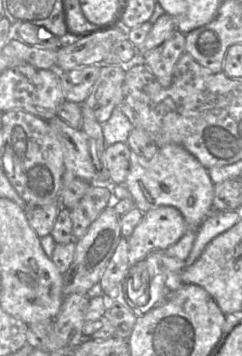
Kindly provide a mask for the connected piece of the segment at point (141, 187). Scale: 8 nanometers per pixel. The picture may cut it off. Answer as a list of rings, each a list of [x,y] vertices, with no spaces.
[[[168,144],[159,148],[149,160],[131,151],[124,184],[136,207],[143,213],[159,206],[172,206],[180,211],[187,231],[175,244],[167,248],[165,253],[179,261],[185,261],[193,247],[198,228],[213,209],[214,184],[208,170],[182,146]]]

